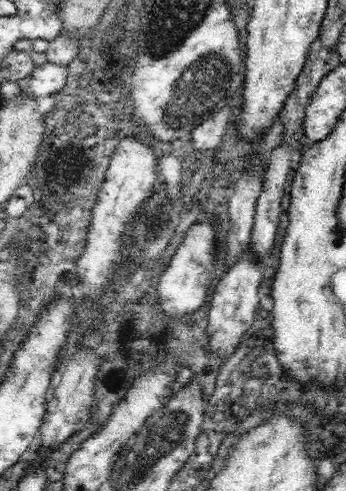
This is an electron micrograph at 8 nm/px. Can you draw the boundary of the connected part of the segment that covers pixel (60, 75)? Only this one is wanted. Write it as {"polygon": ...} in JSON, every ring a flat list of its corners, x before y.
{"polygon":[[47,62,33,69,33,74,20,82,23,91,29,92,33,98,54,95,67,82,68,66]]}

